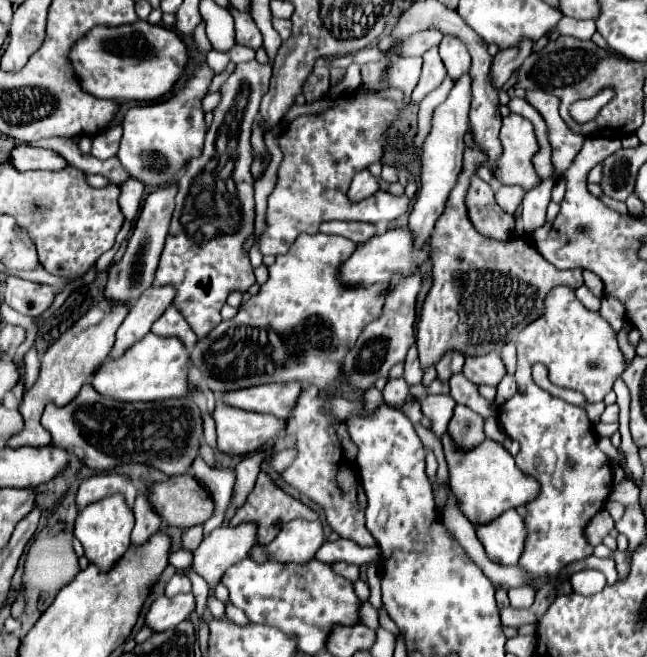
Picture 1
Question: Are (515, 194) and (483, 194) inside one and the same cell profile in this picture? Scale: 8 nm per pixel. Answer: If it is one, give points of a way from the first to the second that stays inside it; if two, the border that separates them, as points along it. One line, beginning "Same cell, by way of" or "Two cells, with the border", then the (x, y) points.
Two cells, with the border (494, 187), (494, 194), (497, 203), (501, 206), (501, 209), (507, 210), (509, 213), (516, 215)

